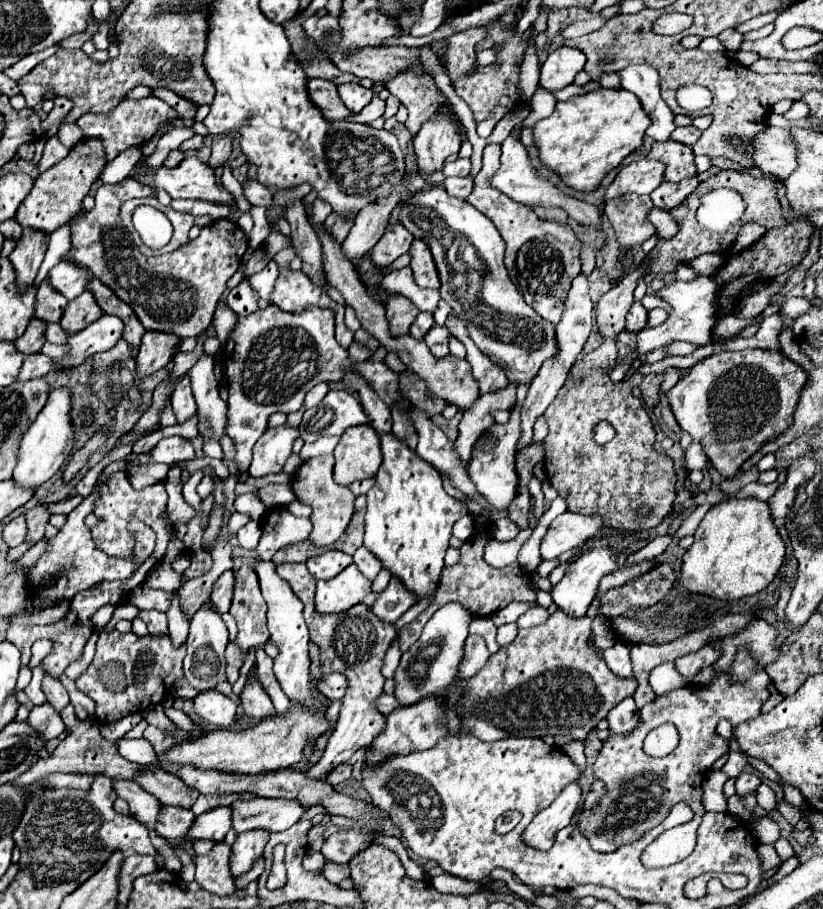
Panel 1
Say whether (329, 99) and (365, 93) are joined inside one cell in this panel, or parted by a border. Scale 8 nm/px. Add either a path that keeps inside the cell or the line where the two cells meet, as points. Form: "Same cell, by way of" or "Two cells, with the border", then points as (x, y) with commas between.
Two cells, with the border (337, 85), (338, 93), (341, 97), (341, 100), (343, 101), (343, 104), (349, 110), (351, 110), (353, 114)

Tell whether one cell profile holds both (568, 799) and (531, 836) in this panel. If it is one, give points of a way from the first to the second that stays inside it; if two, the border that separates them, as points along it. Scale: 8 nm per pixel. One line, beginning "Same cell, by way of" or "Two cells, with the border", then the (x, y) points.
Same cell, by way of (555, 814)

